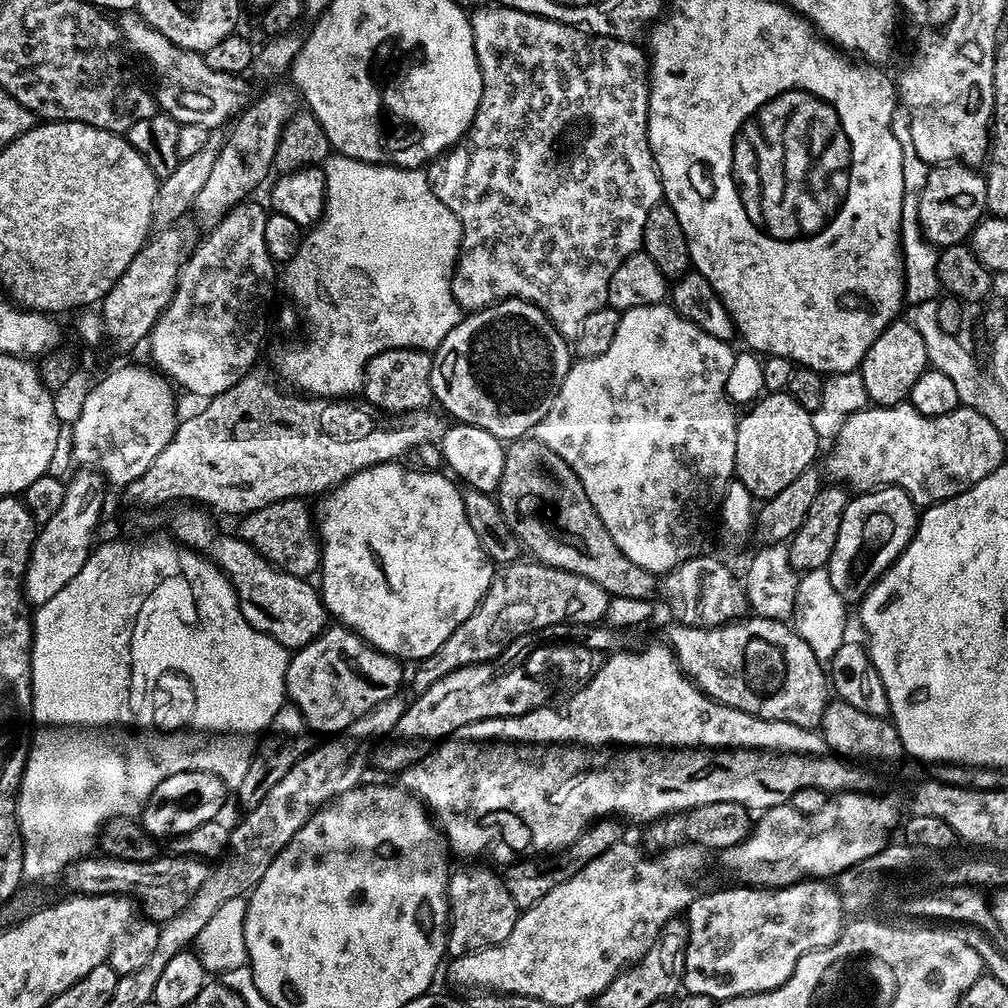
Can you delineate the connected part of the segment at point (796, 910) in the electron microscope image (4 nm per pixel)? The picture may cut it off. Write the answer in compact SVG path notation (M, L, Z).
M823 879L799 880L797 884L788 884L785 888L766 888L763 886L732 887L736 888L724 888L721 892L708 892L705 896L697 895L686 909L688 938L684 946L684 978L682 981L682 988L685 993L706 994L712 1001L719 1002L729 1000L735 996L744 996L747 992L769 992L778 986L782 986L782 982L786 982L786 978L790 978L790 974L794 974L794 966L798 962L798 958L802 958L819 948L830 946L844 930L846 923L844 901L841 900L837 889L831 883L828 885L828 882Z

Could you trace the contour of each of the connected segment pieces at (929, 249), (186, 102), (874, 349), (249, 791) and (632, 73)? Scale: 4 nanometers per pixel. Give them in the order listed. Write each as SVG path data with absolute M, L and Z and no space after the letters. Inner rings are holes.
M903 106L897 107L892 115L892 129L894 138L898 138L898 146L902 146L902 182L904 183L904 197L902 198L902 218L900 219L900 254L904 270L904 299L909 305L935 300L941 295L942 289L938 278L938 258L940 257L936 245L931 244L920 231L918 206L920 195L926 186L926 178L930 165L914 150L914 138L910 138L910 117Z
M129 10L123 13L119 17L118 27L123 43L129 49L132 47L152 67L152 72L156 75L154 95L159 111L165 112L180 125L197 124L206 126L209 130L224 126L220 124L227 125L233 117L243 111L248 97L246 98L244 94L243 79L240 76L210 70L201 53L187 52L170 43L135 11Z
M897 318L878 334L878 338L866 350L864 360L859 366L862 382L866 382L866 394L873 405L889 408L903 404L908 399L914 382L929 367L926 358L926 345L918 330L907 319Z
M291 702L284 703L274 714L267 732L259 737L256 750L252 753L250 766L246 766L246 774L242 777L242 782L234 789L234 796L240 799L240 804L244 810L249 810L258 806L266 794L270 793L286 774L303 758L312 751L314 747L314 733L308 727L306 718L298 710L298 706Z
M480 8L476 13L471 13L470 19L474 50L484 87L480 105L468 127L468 133L443 156L431 161L426 168L434 194L438 194L438 198L446 202L450 210L454 210L462 226L460 258L456 261L456 270L452 274L452 293L464 310L488 308L500 300L529 300L548 315L553 326L565 338L574 338L578 330L582 330L585 318L608 304L608 287L610 278L614 278L614 270L618 270L618 266L627 256L641 251L646 214L650 214L650 210L654 210L654 206L662 200L660 172L656 169L648 141L650 64L646 59L645 49L640 49L639 43L597 36L575 24L547 20L545 16L535 16L517 8Z

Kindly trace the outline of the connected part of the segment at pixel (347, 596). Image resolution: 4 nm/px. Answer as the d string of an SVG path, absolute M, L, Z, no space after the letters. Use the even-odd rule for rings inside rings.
M387 463L370 466L353 476L346 478L340 484L331 489L321 499L320 516L318 512L318 539L320 542L320 566L318 569L318 591L324 606L328 610L329 617L336 616L341 625L352 629L356 635L361 636L367 644L384 652L388 656L394 656L401 662L413 660L419 662L425 660L430 654L434 654L474 614L474 610L480 605L480 600L486 594L486 590L492 581L493 565L486 562L483 549L480 548L478 537L470 528L470 521L466 516L466 506L463 505L461 489L457 481L451 475L443 471L420 471L416 468L405 466L403 463Z

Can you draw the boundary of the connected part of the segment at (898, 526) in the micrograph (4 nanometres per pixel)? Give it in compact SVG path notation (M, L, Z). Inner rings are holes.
M885 486L853 495L842 514L842 526L838 526L838 542L834 542L834 554L830 554L826 565L834 590L838 590L838 594L842 594L846 602L859 601L884 575L884 571L904 553L904 548L911 542L912 535L916 532L917 523L917 505L912 503L912 498L905 494L903 488Z

